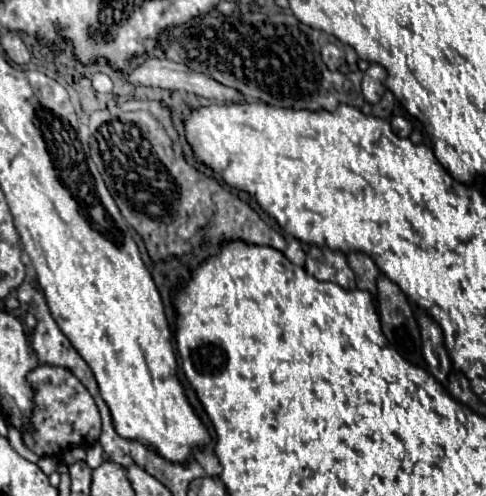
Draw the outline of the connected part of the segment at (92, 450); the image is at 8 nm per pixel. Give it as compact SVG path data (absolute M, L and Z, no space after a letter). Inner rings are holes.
M95 442L93 446L87 448L87 460L85 462L89 464L89 468L97 468L103 462L103 448L99 442Z

